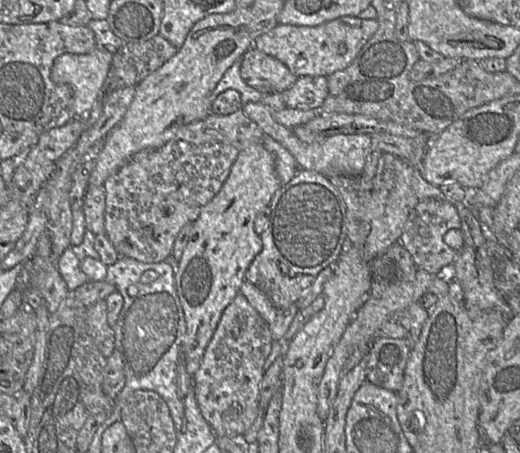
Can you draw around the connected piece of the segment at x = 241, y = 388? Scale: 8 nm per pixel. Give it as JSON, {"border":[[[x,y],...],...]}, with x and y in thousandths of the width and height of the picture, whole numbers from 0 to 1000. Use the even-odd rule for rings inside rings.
{"border":[[[460,647],[427,689],[371,830],[377,887],[417,965],[463,965],[494,921],[506,806],[521,775],[523,755],[519,720],[473,656]]]}

